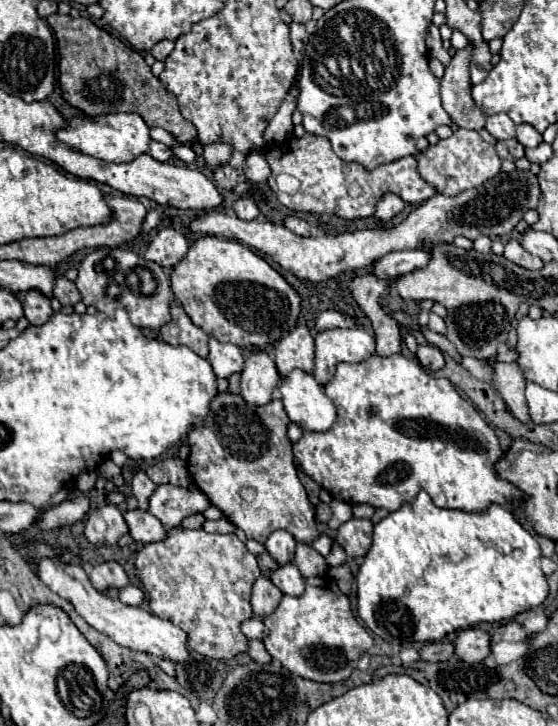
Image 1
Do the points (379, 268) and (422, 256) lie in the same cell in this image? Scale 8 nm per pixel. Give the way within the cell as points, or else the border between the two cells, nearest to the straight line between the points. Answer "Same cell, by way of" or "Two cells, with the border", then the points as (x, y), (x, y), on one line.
Same cell, by way of (405, 255)

